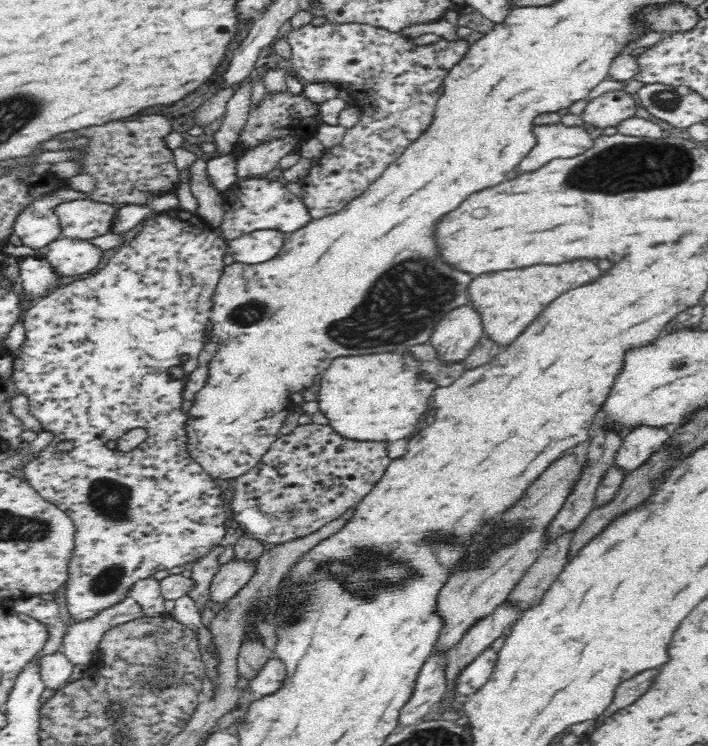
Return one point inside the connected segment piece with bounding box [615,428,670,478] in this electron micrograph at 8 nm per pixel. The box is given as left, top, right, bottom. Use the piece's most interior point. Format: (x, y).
(636, 450)

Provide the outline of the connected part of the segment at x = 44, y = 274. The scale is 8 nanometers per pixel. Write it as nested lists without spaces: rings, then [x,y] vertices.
[[[26,257],[16,260],[19,283],[26,302],[42,298],[56,288],[59,278],[52,272],[45,258]]]

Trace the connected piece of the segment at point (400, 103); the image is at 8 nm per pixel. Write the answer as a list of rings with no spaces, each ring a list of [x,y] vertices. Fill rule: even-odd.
[[[325,21],[322,26],[314,26],[314,24],[304,23],[304,26],[300,26],[298,30],[289,33],[289,43],[291,44],[291,61],[292,68],[294,68],[296,75],[301,76],[309,83],[313,82],[330,82],[340,83],[340,88],[350,90],[354,98],[364,98],[365,105],[360,108],[359,122],[348,128],[342,144],[336,146],[336,148],[324,149],[324,152],[320,159],[314,160],[314,166],[310,168],[308,176],[304,176],[300,180],[302,190],[302,200],[308,205],[308,211],[312,218],[324,218],[324,216],[330,216],[335,212],[338,212],[341,208],[344,208],[351,200],[354,200],[357,196],[360,196],[376,179],[380,178],[380,175],[388,168],[389,164],[392,164],[403,152],[406,147],[414,142],[429,126],[432,122],[435,109],[440,98],[438,94],[438,88],[442,86],[443,78],[448,74],[448,71],[468,52],[470,44],[468,41],[448,42],[444,40],[436,41],[434,43],[418,46],[412,43],[410,38],[406,38],[401,32],[391,32],[386,28],[377,28],[376,25],[362,24],[362,23],[332,23]]]

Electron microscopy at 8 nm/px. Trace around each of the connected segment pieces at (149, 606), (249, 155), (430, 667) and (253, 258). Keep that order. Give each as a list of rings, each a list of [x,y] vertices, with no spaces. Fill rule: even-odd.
[[[149,577],[136,582],[129,594],[140,606],[142,617],[154,618],[165,614],[165,598],[156,579]]]
[[[294,138],[274,140],[268,144],[262,144],[250,152],[246,152],[235,162],[235,175],[238,180],[248,178],[263,178],[266,174],[278,170],[280,160],[288,156],[295,145],[299,143]]]
[[[432,654],[416,677],[414,694],[402,706],[398,726],[410,727],[428,719],[445,693],[444,654]]]
[[[259,230],[240,238],[225,241],[226,254],[236,262],[260,264],[272,260],[282,249],[286,235],[280,231]]]

